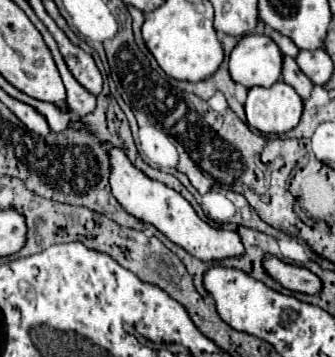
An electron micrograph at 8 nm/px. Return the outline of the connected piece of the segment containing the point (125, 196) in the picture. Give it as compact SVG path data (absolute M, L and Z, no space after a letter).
M110 147L108 149L108 159L110 159L110 189L114 199L136 219L140 219L142 223L154 225L166 239L170 239L174 245L182 247L184 251L188 251L190 255L202 259L202 261L218 261L218 259L226 259L226 257L236 257L244 253L244 247L240 243L240 237L234 231L226 231L226 229L216 229L212 225L208 225L206 221L202 221L194 207L172 187L146 177L140 169L136 169L130 159L126 157L126 153L118 147Z

